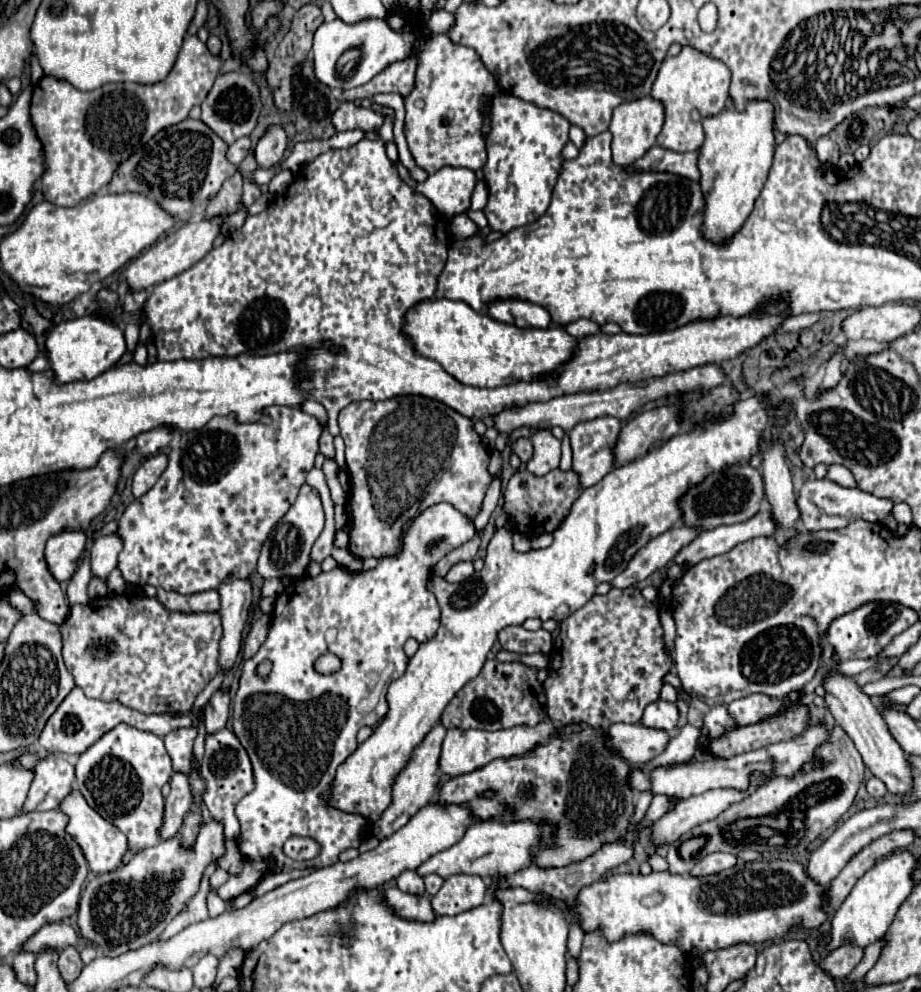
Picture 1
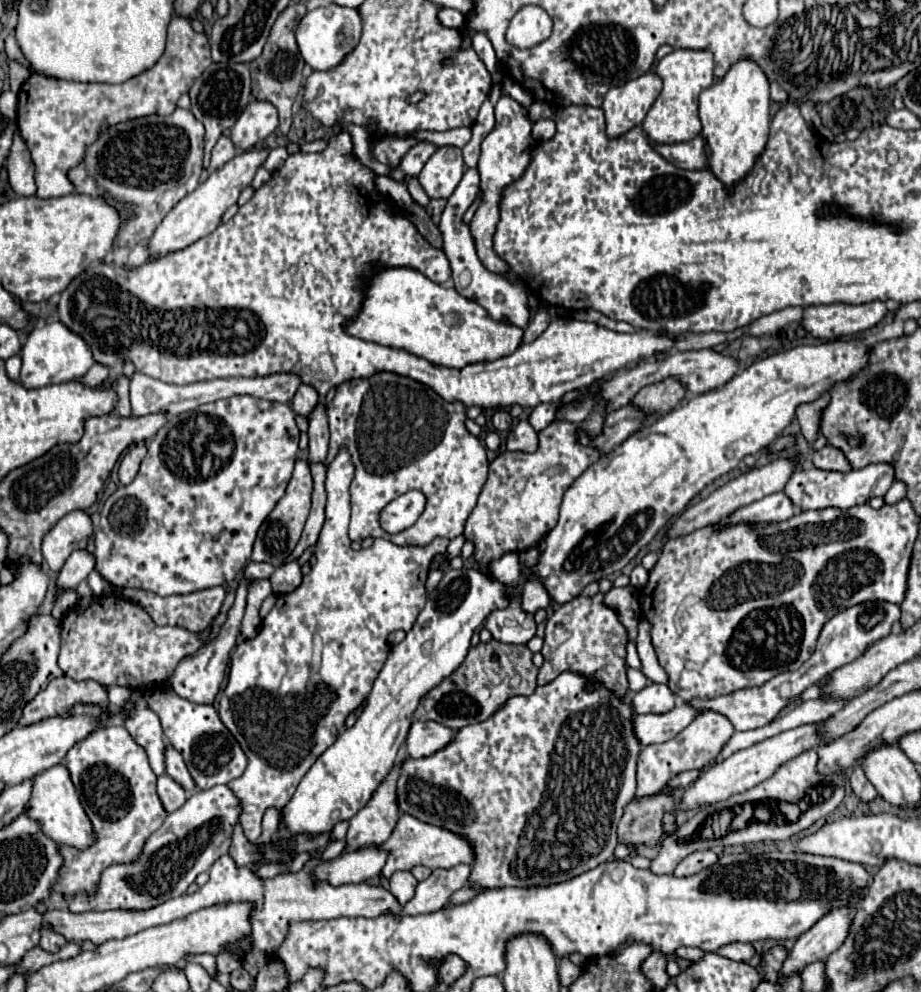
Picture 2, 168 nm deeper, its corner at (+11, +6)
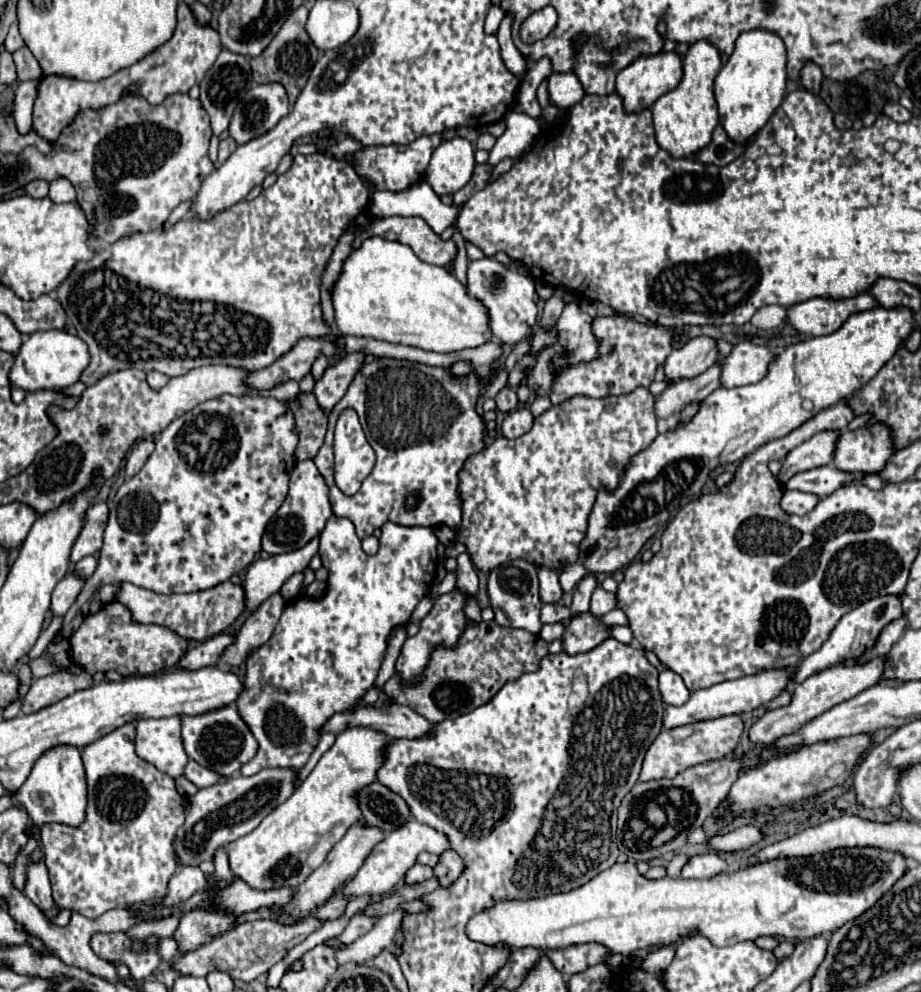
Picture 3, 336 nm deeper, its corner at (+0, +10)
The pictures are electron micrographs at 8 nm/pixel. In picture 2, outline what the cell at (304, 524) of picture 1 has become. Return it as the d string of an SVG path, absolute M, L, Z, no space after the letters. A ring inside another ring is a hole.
M298 458L294 472L292 472L292 480L286 488L286 496L276 504L276 508L270 512L270 516L264 520L264 524L258 530L254 550L252 550L254 562L268 562L272 566L278 566L278 562L282 562L282 558L286 558L286 554L290 554L290 550L294 550L294 546L302 534L304 522L308 518L308 512L310 512L310 496L312 496L310 466L308 466L306 458Z

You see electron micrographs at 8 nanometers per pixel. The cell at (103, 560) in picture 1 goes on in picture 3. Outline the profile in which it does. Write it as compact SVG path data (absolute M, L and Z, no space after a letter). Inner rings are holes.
M67 572L65 578L55 586L53 598L51 598L51 610L55 616L67 614L71 604L77 600L79 592L83 590L85 578L79 578L77 572Z

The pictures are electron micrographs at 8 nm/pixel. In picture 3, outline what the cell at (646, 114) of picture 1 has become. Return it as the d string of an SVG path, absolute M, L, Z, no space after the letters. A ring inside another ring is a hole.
M661 52L649 58L639 58L633 64L629 64L625 70L621 70L617 74L615 92L621 94L621 100L625 102L625 110L647 110L653 106L653 102L657 102L657 98L673 90L679 84L681 76L683 76L681 56L677 56L675 52Z

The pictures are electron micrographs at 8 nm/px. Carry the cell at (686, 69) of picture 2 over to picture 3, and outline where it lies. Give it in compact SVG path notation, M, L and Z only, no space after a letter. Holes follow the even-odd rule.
M699 40L691 44L687 54L683 56L683 78L679 86L653 104L651 112L657 144L663 150L667 150L673 158L693 156L711 142L713 128L719 124L717 104L713 96L713 80L719 74L721 66L723 66L721 54L711 42Z

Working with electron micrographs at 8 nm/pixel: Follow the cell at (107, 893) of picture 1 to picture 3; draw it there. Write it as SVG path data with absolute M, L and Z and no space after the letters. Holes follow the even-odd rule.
M267 768L255 776L233 776L225 782L213 784L209 788L199 790L185 808L185 824L175 834L175 854L179 866L199 866L205 860L213 860L213 854L219 848L225 848L229 842L253 832L261 818L285 802L293 794L293 770L283 768Z

